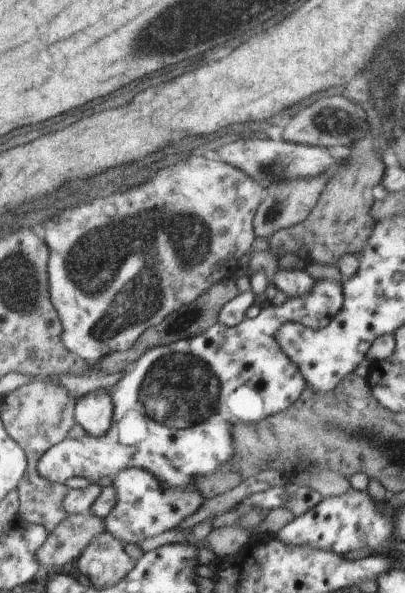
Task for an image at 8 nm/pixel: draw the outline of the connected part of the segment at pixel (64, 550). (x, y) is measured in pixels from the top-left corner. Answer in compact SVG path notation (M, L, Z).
M72 515L72 518L49 535L49 539L41 547L38 554L41 565L53 571L57 567L72 563L74 557L82 557L89 545L107 531L106 520L99 515Z

